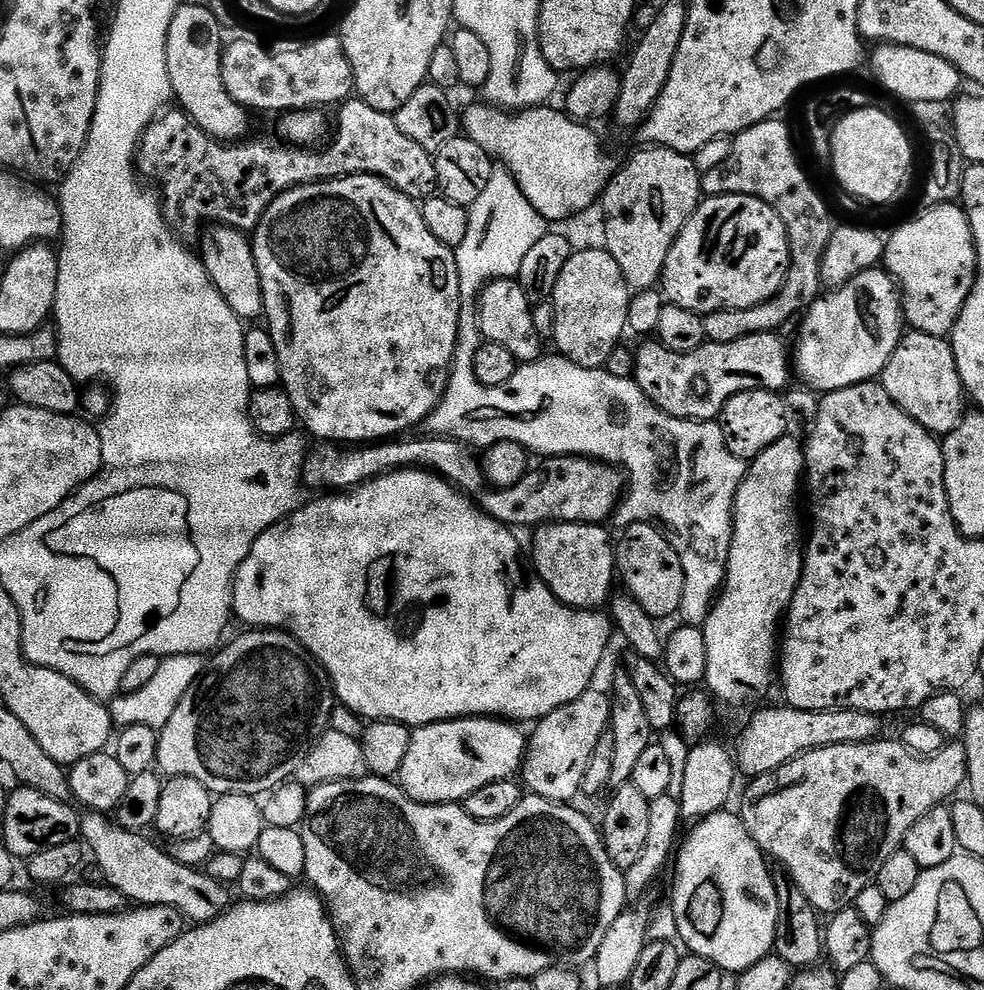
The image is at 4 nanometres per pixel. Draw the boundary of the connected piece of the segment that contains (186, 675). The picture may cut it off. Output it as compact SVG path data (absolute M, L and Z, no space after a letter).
M194 654L163 657L154 673L154 679L148 685L142 686L142 690L135 694L118 694L114 699L107 701L106 707L113 725L120 730L134 726L146 726L157 730L164 728L166 722L170 722L170 714L174 714L174 710L178 710L178 706L189 699L190 693L203 677L206 671L204 660L203 655Z

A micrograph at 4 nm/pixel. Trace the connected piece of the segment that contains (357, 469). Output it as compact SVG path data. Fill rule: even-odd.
M425 435L424 440L408 439L412 438L393 438L371 446L356 446L351 450L340 446L316 446L320 448L307 453L302 469L307 487L309 484L312 488L328 488L324 490L351 490L388 472L418 468L448 481L453 488L469 497L481 495L478 506L482 511L513 530L521 530L527 524L603 525L604 519L615 513L622 496L621 477L616 477L609 465L583 456L553 456L545 459L541 468L533 467L521 480L514 482L514 486L486 490L479 459L475 455L464 456L465 445L457 440L446 440L443 436Z

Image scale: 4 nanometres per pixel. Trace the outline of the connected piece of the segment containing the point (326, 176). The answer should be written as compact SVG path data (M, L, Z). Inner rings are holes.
M349 98L339 105L340 117L334 120L334 135L319 150L293 146L280 138L221 142L203 132L187 112L172 111L157 116L144 131L136 153L136 167L145 181L156 179L160 183L158 195L164 219L181 238L199 237L200 220L251 233L260 224L264 212L284 192L303 184L341 180L343 176L380 176L417 202L438 192L433 153L402 134L395 115L374 110L374 106L359 98Z

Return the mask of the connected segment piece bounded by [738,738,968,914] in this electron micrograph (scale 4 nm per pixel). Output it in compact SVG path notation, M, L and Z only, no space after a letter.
M884 739L804 752L778 770L755 777L740 800L738 815L750 838L765 857L780 860L793 889L804 896L817 913L831 914L855 905L858 894L862 894L862 890L875 881L878 870L882 870L882 862L903 845L910 826L931 808L951 801L957 795L955 792L965 787L968 771L963 743L948 742L938 754L919 757L907 752L899 739Z

